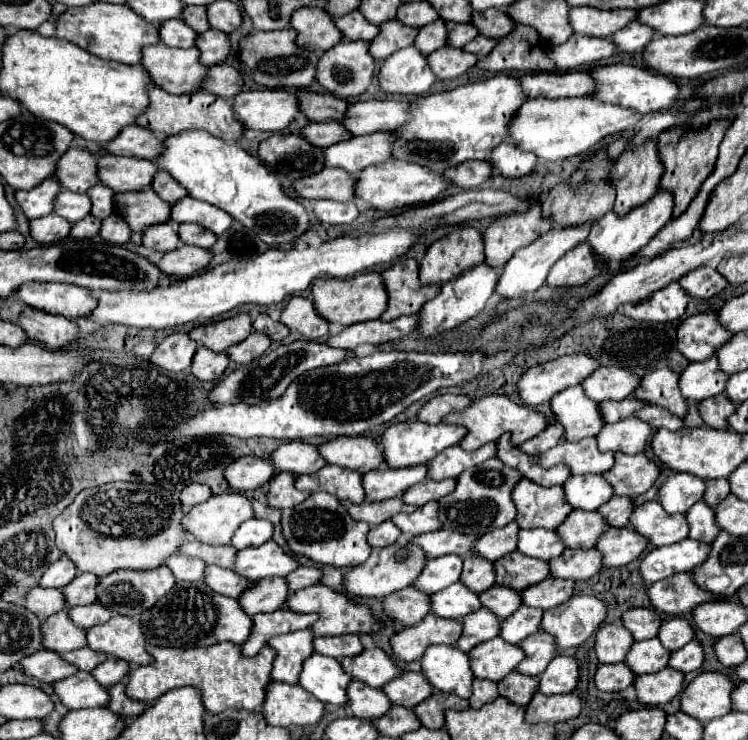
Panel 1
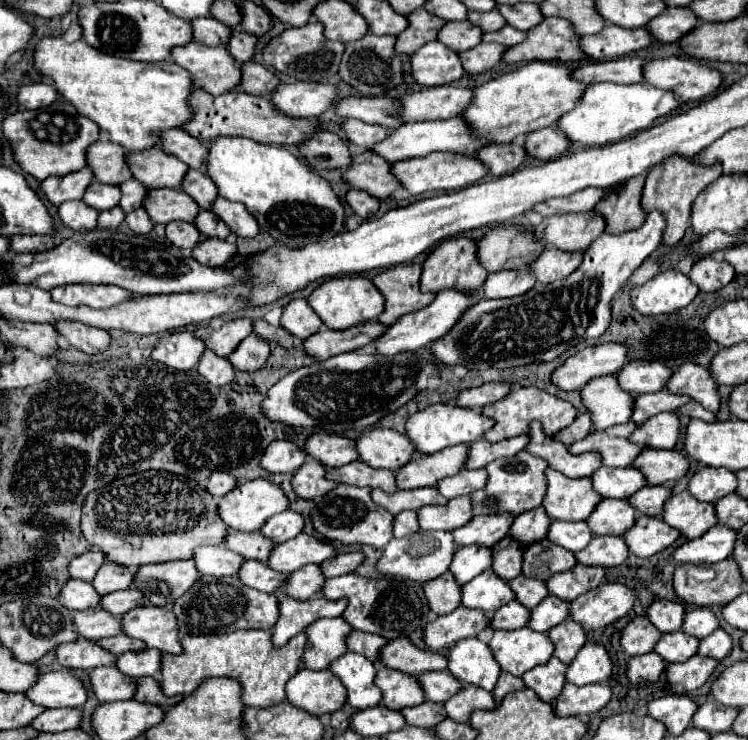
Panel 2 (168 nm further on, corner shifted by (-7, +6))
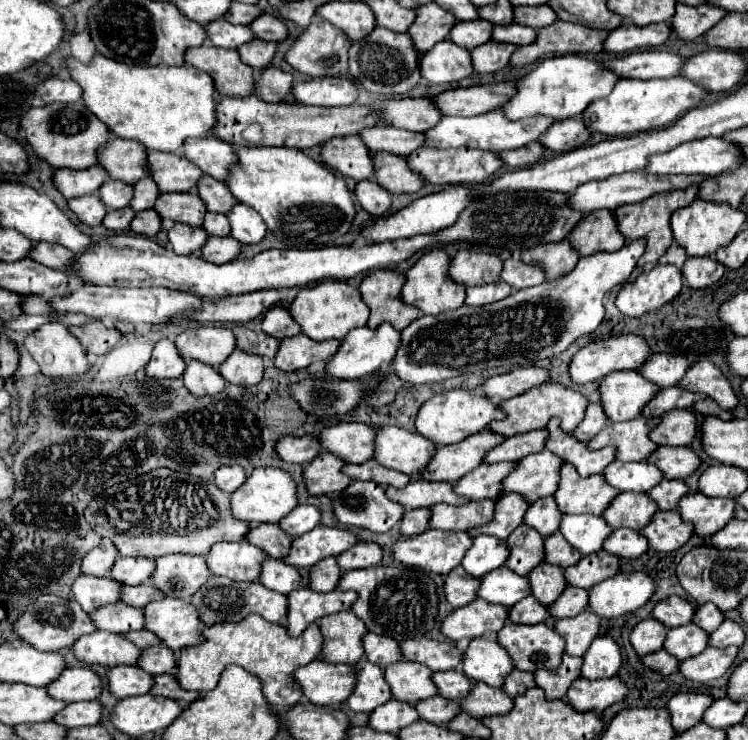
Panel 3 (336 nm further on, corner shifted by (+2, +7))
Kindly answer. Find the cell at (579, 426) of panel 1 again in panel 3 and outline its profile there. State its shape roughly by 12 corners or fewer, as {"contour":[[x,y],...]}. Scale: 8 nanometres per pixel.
{"contour":[[638,371],[600,381],[612,423],[636,419],[660,387]]}

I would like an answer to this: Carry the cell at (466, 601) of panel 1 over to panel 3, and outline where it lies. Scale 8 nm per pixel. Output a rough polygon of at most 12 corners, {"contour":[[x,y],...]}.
{"contour":[[508,567],[482,577],[478,597],[512,607],[532,593]]}

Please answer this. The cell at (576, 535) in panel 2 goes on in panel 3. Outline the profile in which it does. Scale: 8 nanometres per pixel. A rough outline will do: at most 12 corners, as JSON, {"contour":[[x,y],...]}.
{"contour":[[564,515],[560,531],[582,555],[612,535],[604,517]]}

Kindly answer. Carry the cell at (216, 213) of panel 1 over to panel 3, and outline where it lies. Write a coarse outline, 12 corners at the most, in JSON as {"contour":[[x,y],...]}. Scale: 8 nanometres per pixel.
{"contour":[[238,203],[228,213],[232,237],[260,243],[268,231],[252,207]]}

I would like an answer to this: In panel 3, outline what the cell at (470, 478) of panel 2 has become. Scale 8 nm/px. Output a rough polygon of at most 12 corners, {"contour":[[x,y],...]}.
{"contour":[[482,463],[456,483],[468,499],[498,499],[516,463]]}

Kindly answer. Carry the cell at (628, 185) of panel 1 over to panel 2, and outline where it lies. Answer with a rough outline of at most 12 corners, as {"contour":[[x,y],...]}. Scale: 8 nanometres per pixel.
{"contour":[[645,176],[629,178],[595,206],[607,230],[635,230]]}

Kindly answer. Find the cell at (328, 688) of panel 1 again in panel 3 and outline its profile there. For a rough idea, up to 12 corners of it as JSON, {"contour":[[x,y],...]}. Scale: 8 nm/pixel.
{"contour":[[356,665],[358,685],[348,699],[352,711],[372,713],[392,699],[384,669]]}

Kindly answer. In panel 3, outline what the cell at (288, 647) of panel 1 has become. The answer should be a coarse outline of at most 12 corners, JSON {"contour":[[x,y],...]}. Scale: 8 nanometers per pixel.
{"contour":[[352,611],[320,621],[328,663],[358,663],[368,633]]}

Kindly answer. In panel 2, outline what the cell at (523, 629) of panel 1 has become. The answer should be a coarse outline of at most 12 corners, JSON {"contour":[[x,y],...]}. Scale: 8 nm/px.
{"contour":[[547,596],[527,628],[549,632],[569,616],[569,602]]}

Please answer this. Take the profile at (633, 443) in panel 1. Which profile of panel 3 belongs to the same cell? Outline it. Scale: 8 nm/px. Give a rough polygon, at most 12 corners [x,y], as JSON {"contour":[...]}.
{"contour":[[690,409],[664,413],[650,433],[658,445],[690,445],[698,415]]}

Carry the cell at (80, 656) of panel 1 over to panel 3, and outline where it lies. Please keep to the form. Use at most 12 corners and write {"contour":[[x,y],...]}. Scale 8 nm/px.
{"contour":[[148,629],[126,633],[132,643],[142,643],[140,649],[152,647],[160,639]]}

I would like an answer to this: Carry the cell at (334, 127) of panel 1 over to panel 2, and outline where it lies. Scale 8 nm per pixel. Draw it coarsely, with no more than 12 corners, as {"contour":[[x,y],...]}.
{"contour":[[343,120],[345,138],[365,150],[387,136],[387,128]]}

